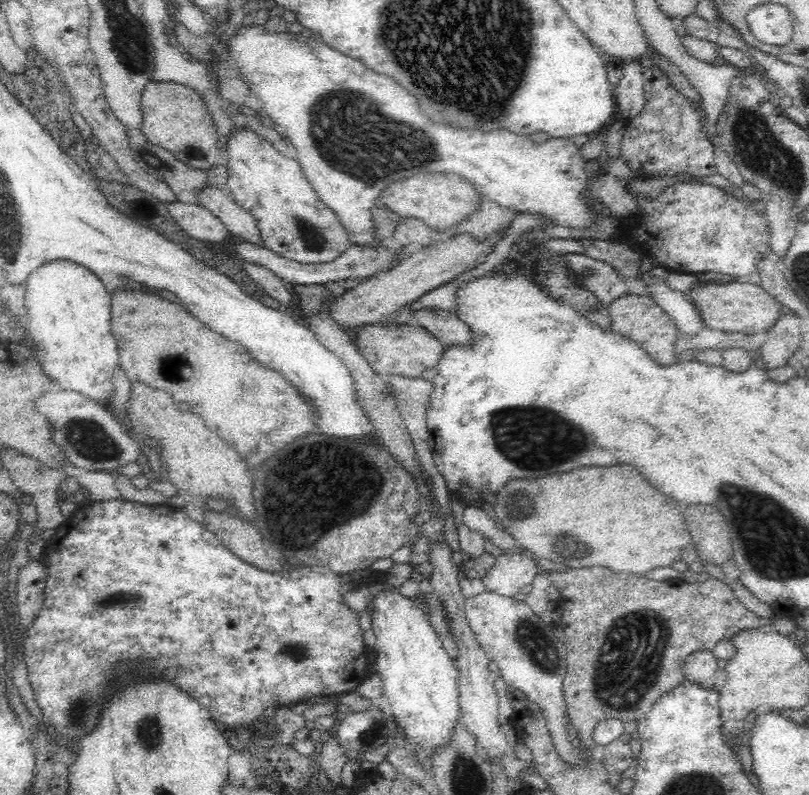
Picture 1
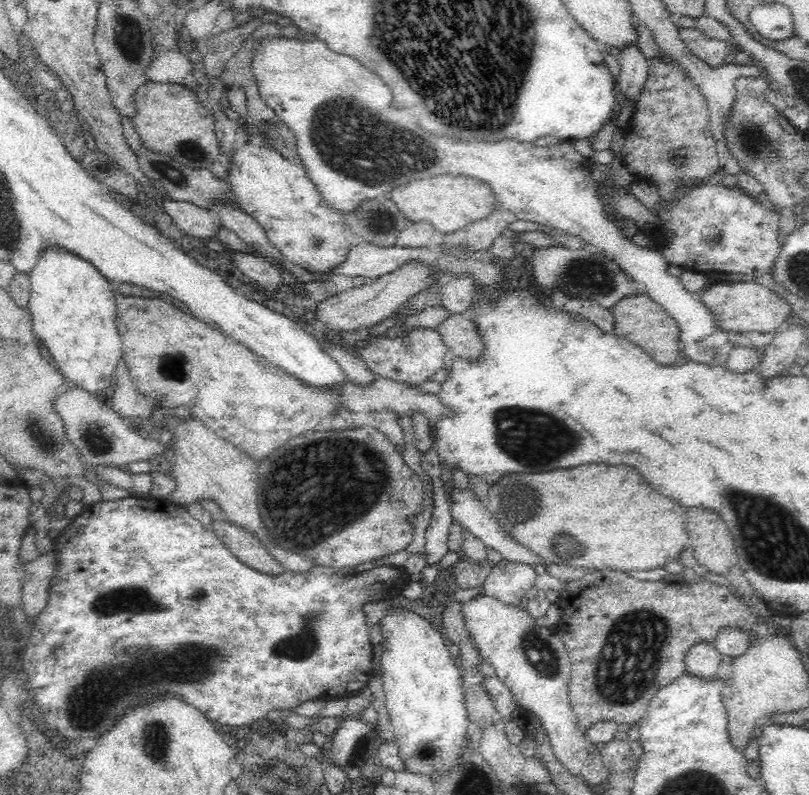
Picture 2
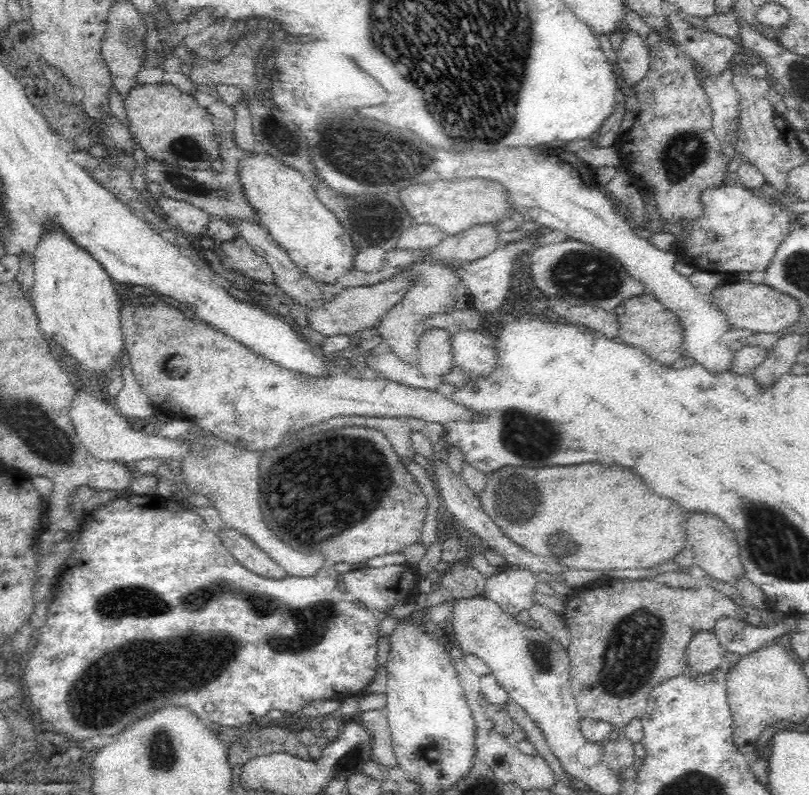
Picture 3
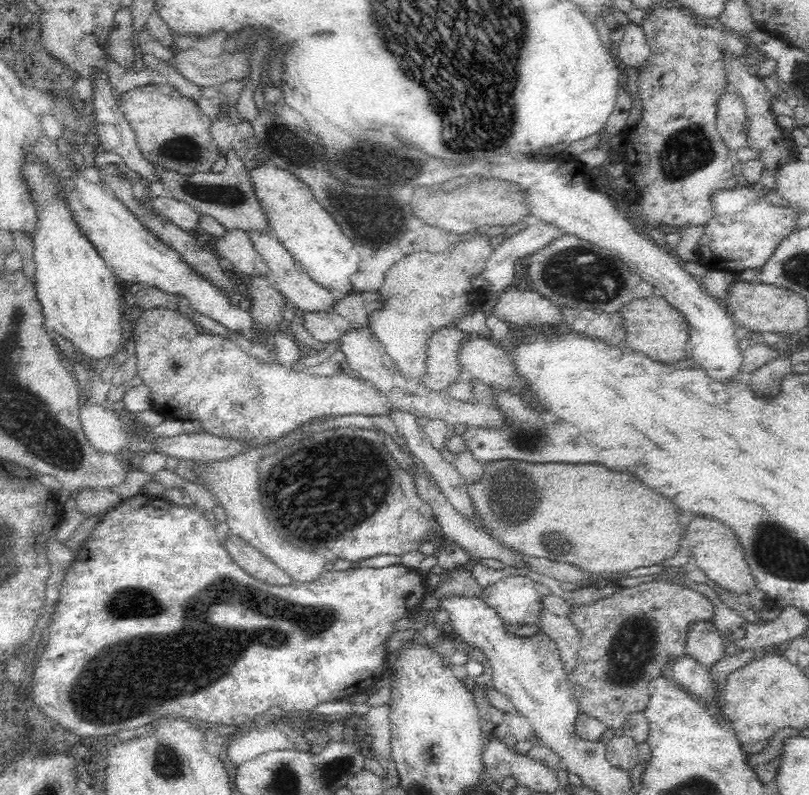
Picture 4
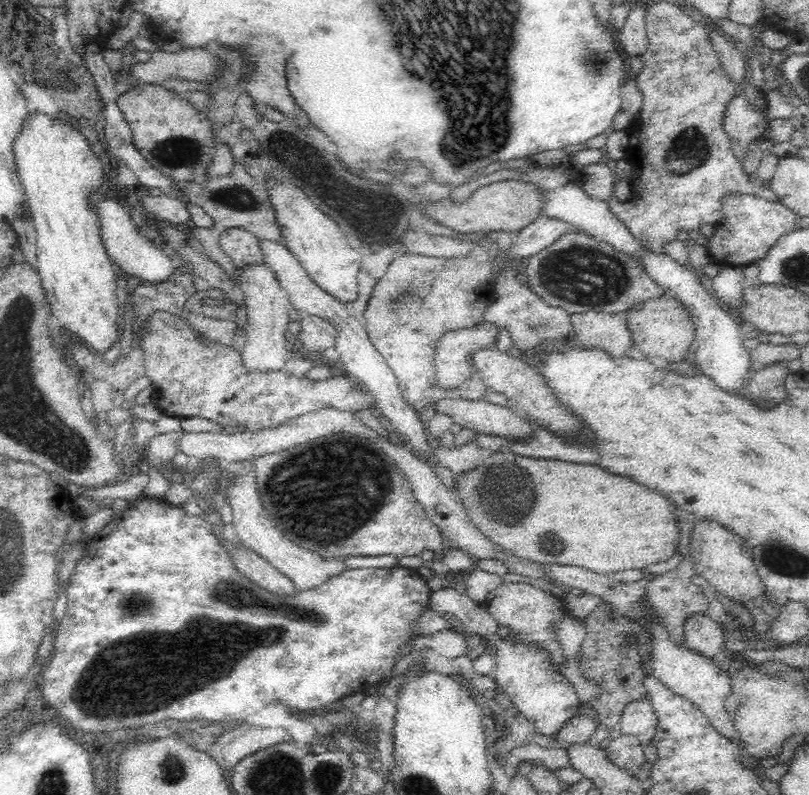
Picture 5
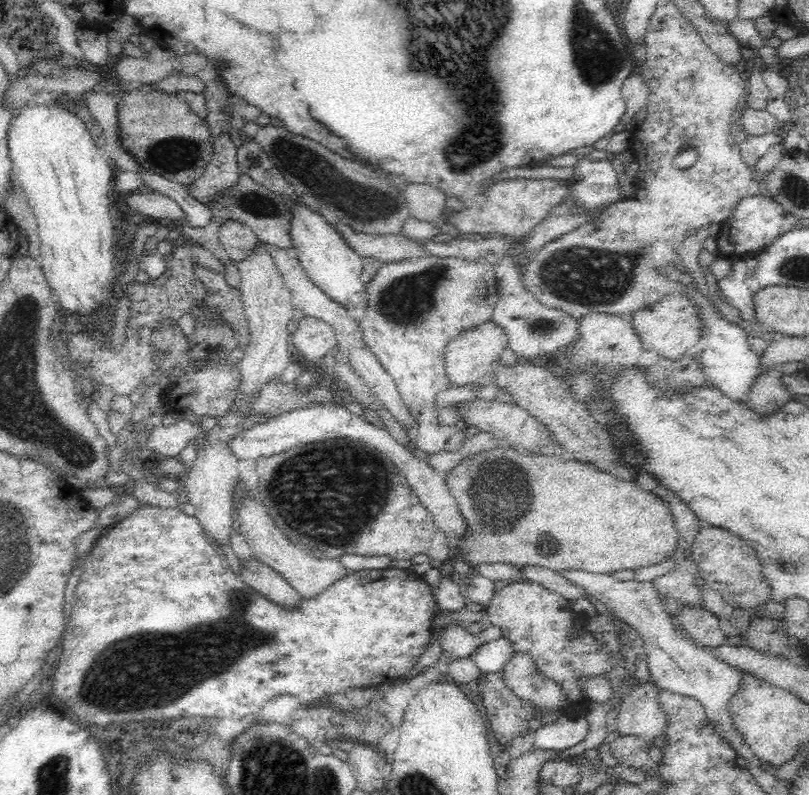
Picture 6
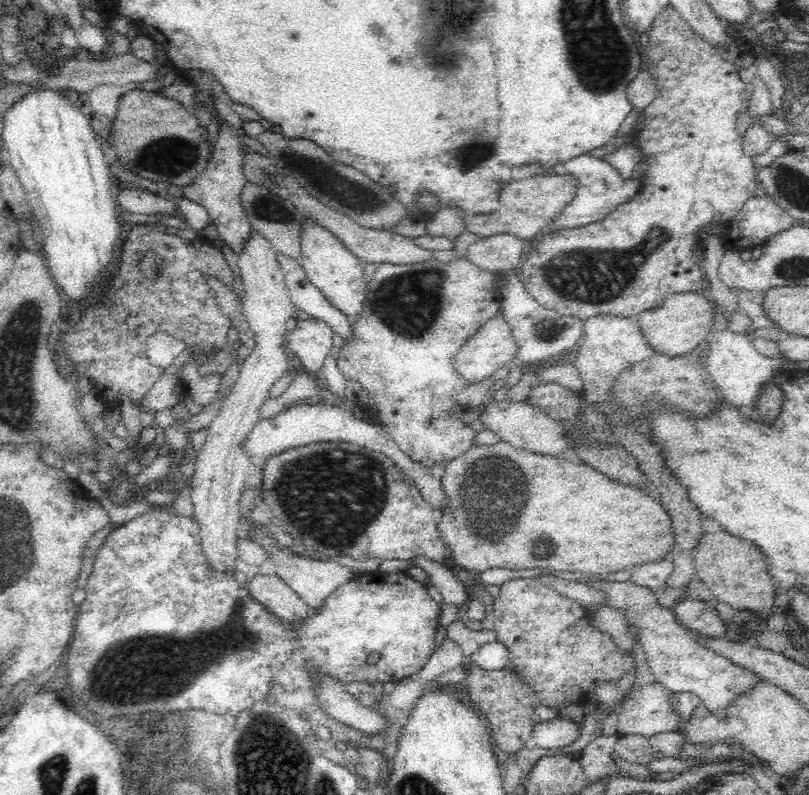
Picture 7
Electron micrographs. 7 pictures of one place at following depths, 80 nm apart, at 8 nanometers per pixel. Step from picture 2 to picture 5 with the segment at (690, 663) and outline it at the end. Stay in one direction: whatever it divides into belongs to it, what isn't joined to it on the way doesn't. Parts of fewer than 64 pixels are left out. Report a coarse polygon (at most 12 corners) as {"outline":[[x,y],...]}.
{"outline":[[708,614],[684,620],[684,648],[713,658],[726,639]]}

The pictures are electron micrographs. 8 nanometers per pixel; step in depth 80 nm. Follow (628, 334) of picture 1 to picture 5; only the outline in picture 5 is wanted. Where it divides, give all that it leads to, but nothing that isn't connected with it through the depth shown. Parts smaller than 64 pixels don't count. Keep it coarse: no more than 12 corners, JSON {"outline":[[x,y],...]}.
{"outline":[[664,292],[626,312],[636,348],[669,363],[689,358],[695,325]]}

